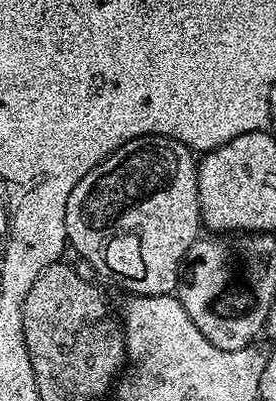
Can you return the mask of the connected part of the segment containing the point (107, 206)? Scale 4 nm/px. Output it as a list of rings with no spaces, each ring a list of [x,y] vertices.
[[[142,135],[125,145],[121,145],[105,161],[101,161],[81,181],[77,181],[77,189],[69,193],[69,205],[65,205],[65,229],[67,230],[67,242],[77,247],[84,264],[88,263],[99,275],[112,279],[119,287],[124,287],[131,295],[169,295],[178,288],[181,278],[181,268],[187,258],[187,250],[195,244],[201,235],[201,220],[199,217],[199,190],[197,189],[197,173],[199,164],[196,152],[186,147],[181,141],[177,141],[168,135]]]

